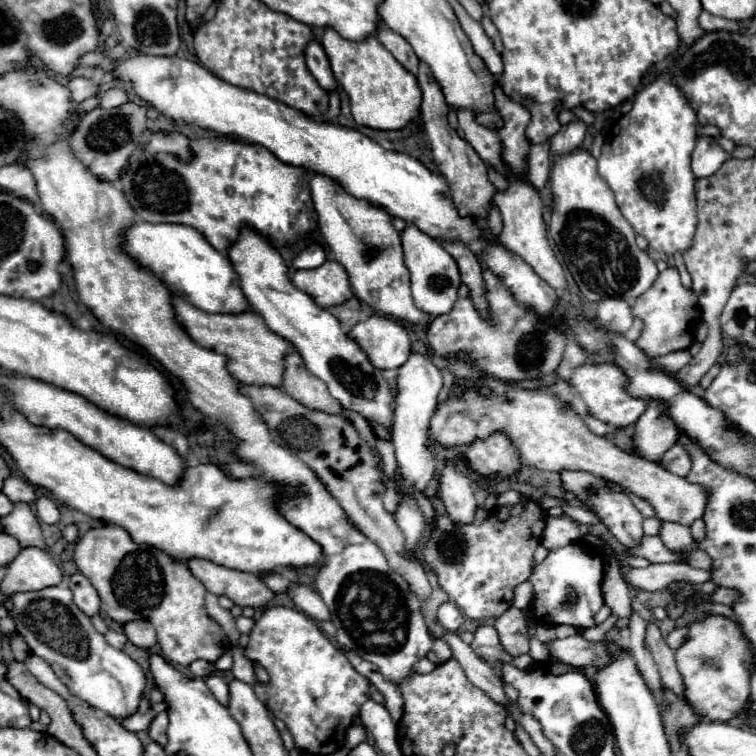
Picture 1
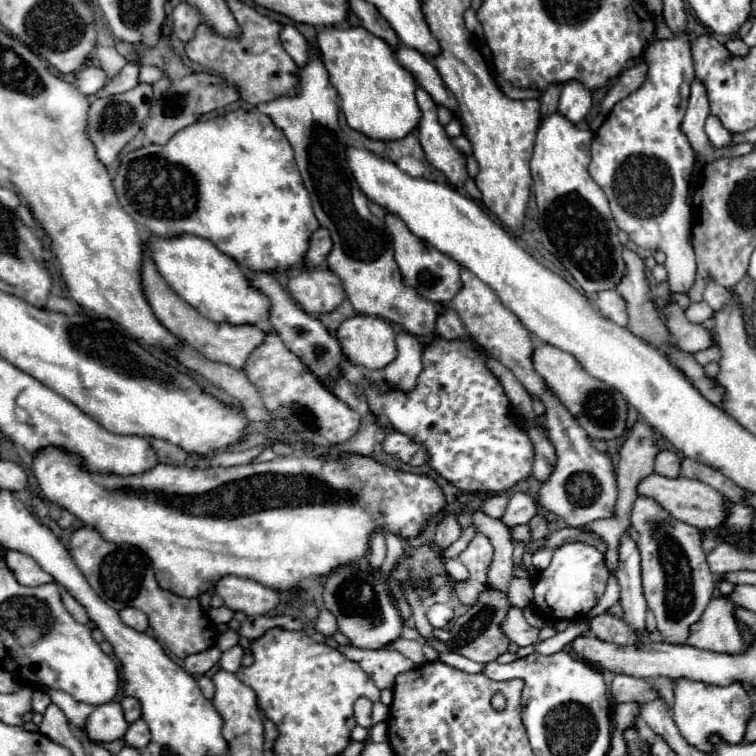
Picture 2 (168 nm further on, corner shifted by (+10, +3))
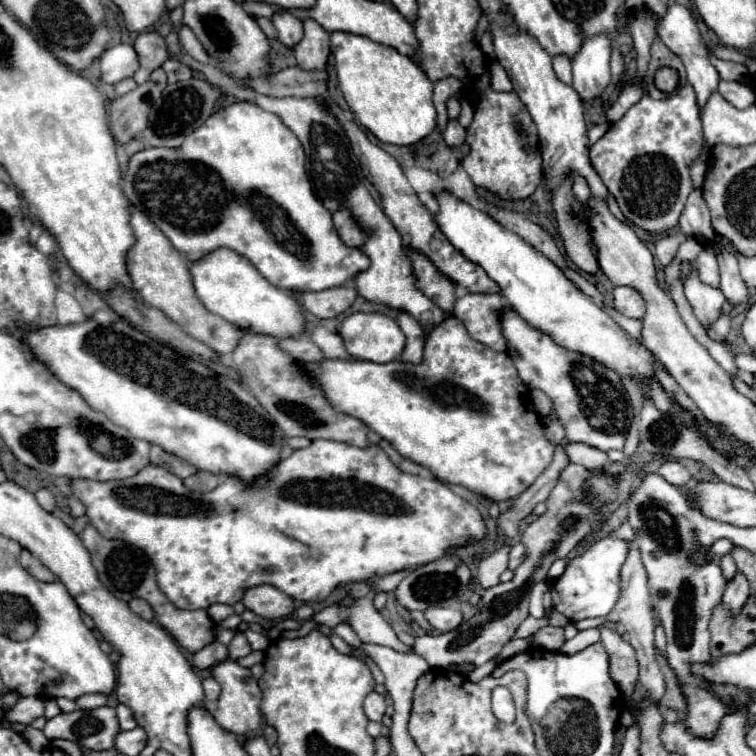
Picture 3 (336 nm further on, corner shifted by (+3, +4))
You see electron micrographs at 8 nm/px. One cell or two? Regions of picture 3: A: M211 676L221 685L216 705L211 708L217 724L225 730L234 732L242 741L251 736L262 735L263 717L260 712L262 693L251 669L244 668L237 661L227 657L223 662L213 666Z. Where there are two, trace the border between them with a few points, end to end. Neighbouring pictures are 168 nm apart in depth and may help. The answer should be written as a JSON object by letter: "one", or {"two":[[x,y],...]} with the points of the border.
{"A":"one"}

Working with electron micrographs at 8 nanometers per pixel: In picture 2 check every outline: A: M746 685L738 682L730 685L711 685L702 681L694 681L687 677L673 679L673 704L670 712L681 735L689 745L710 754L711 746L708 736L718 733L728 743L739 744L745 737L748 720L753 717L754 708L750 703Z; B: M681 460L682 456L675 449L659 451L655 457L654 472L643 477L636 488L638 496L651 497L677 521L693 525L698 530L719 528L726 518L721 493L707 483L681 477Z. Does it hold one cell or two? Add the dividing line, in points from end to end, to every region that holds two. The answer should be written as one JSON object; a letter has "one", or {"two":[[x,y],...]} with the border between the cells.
{"A":"one","B":{"two":[[654,472],[670,477],[680,476]]}}

